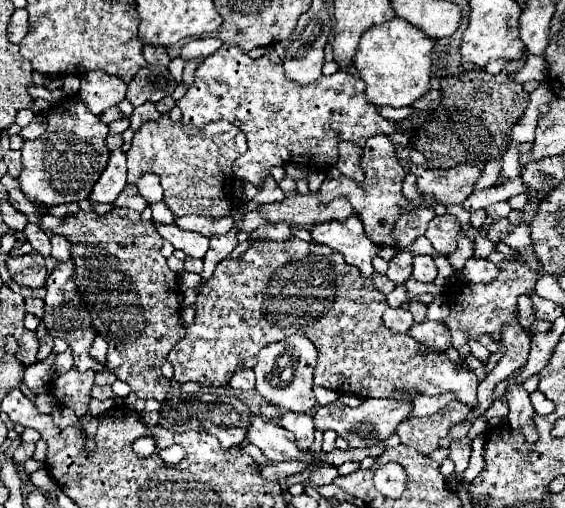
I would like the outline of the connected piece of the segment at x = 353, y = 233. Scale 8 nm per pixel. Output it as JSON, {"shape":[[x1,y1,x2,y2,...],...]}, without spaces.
{"shape":[[354,215,348,221,326,221,312,227,312,239,320,245,328,245,330,249,344,255,348,265,360,269,364,277,374,273,372,257,378,255,380,247,376,247,364,233,360,219]]}

